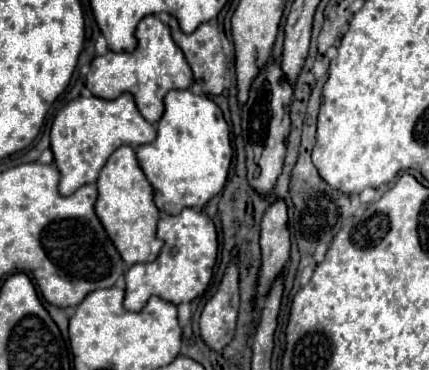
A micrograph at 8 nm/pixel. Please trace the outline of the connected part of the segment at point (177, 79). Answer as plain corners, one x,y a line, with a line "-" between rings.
145,16
135,30
135,38
137,38
137,48
133,52
109,50
107,54
93,58
85,86
93,96
105,100
115,100
123,92
133,94
143,118
149,120
151,124
157,124
157,120
163,116
163,96
169,90
189,88
193,82
191,68
181,48
173,42
169,26
163,24
157,16

